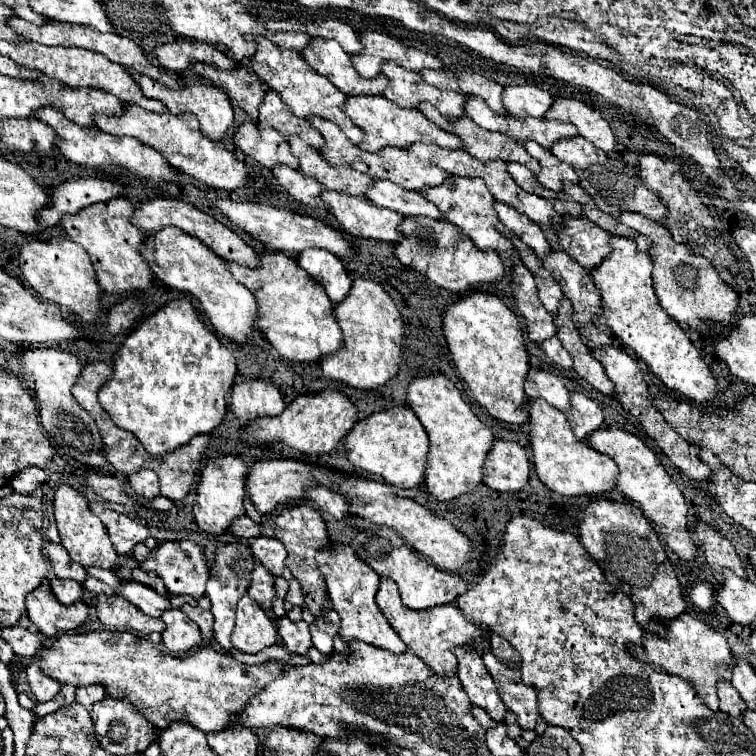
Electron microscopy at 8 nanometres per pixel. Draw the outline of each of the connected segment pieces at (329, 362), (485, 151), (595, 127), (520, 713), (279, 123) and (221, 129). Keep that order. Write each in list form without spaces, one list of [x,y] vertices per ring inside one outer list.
[[[356,278],[348,296],[334,306],[334,316],[344,334],[344,346],[338,352],[320,358],[318,364],[326,378],[344,382],[352,388],[370,390],[386,384],[392,376],[396,376],[400,366],[404,324],[396,304],[380,284]]]
[[[418,104],[418,110],[432,120],[442,130],[458,136],[464,144],[464,150],[478,160],[504,160],[504,162],[518,162],[524,164],[528,170],[540,170],[540,164],[524,150],[522,144],[512,142],[506,134],[496,134],[490,130],[480,128],[468,116],[462,118],[442,118],[440,112],[432,104]]]
[[[556,98],[544,116],[546,120],[570,122],[578,128],[578,134],[598,146],[604,152],[616,152],[616,138],[608,122],[590,106],[572,98]]]
[[[492,652],[482,656],[490,676],[494,682],[498,680],[498,692],[504,700],[506,708],[516,714],[516,720],[522,730],[534,730],[538,714],[538,702],[536,702],[536,690],[532,686],[524,686],[520,682],[520,668],[510,670],[506,668]]]
[[[266,90],[266,96],[260,104],[260,116],[258,116],[258,128],[274,128],[278,130],[282,136],[300,136],[306,144],[310,144],[312,148],[320,148],[324,146],[324,142],[320,140],[320,134],[316,134],[316,130],[312,130],[308,126],[308,120],[304,118],[296,118],[280,100],[280,96],[276,94],[276,90]]]
[[[126,68],[128,72],[130,72],[130,76],[140,84],[140,88],[142,88],[142,92],[146,94],[146,96],[150,96],[150,98],[156,98],[156,100],[160,100],[160,102],[164,102],[166,104],[166,108],[172,112],[172,114],[182,114],[182,112],[192,112],[192,114],[196,114],[198,116],[198,120],[200,120],[200,130],[202,130],[202,134],[206,136],[206,138],[210,138],[210,140],[214,140],[214,142],[222,142],[224,140],[224,134],[226,134],[226,130],[232,126],[232,122],[234,122],[234,112],[232,112],[232,106],[230,106],[230,102],[228,102],[228,96],[224,94],[224,90],[220,90],[220,88],[216,88],[216,86],[208,86],[208,84],[202,84],[202,82],[190,82],[190,84],[184,84],[178,92],[176,92],[176,98],[174,98],[174,92],[170,90],[170,88],[166,88],[164,84],[160,84],[160,82],[150,82],[148,84],[148,76],[144,76],[144,74],[136,74],[136,70],[132,70],[132,68]]]

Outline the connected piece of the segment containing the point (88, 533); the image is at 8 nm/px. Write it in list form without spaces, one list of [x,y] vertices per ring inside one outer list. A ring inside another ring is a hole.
[[[60,486],[54,494],[54,518],[60,534],[60,546],[68,552],[72,562],[80,566],[96,566],[96,568],[112,568],[116,564],[116,550],[104,530],[104,524],[88,510],[88,500],[72,486]]]

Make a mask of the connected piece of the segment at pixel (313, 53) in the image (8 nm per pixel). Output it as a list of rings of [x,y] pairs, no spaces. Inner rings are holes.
[[[310,38],[308,46],[300,52],[300,56],[314,68],[318,74],[326,76],[338,90],[344,94],[374,94],[380,96],[388,78],[378,74],[376,78],[360,78],[350,64],[350,56],[340,48],[338,42],[324,38]]]

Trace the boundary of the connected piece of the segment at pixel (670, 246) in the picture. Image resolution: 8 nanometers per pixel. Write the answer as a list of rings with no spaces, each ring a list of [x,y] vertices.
[[[622,212],[618,220],[624,226],[630,226],[644,234],[652,242],[650,258],[654,262],[652,278],[654,278],[654,292],[660,300],[660,306],[664,312],[674,318],[680,324],[688,324],[690,328],[696,330],[708,330],[712,322],[720,328],[730,328],[734,322],[734,312],[736,312],[736,298],[738,294],[724,284],[724,280],[714,272],[710,260],[704,256],[694,254],[688,246],[674,242],[674,238],[668,234],[668,230],[644,214],[638,212]]]

